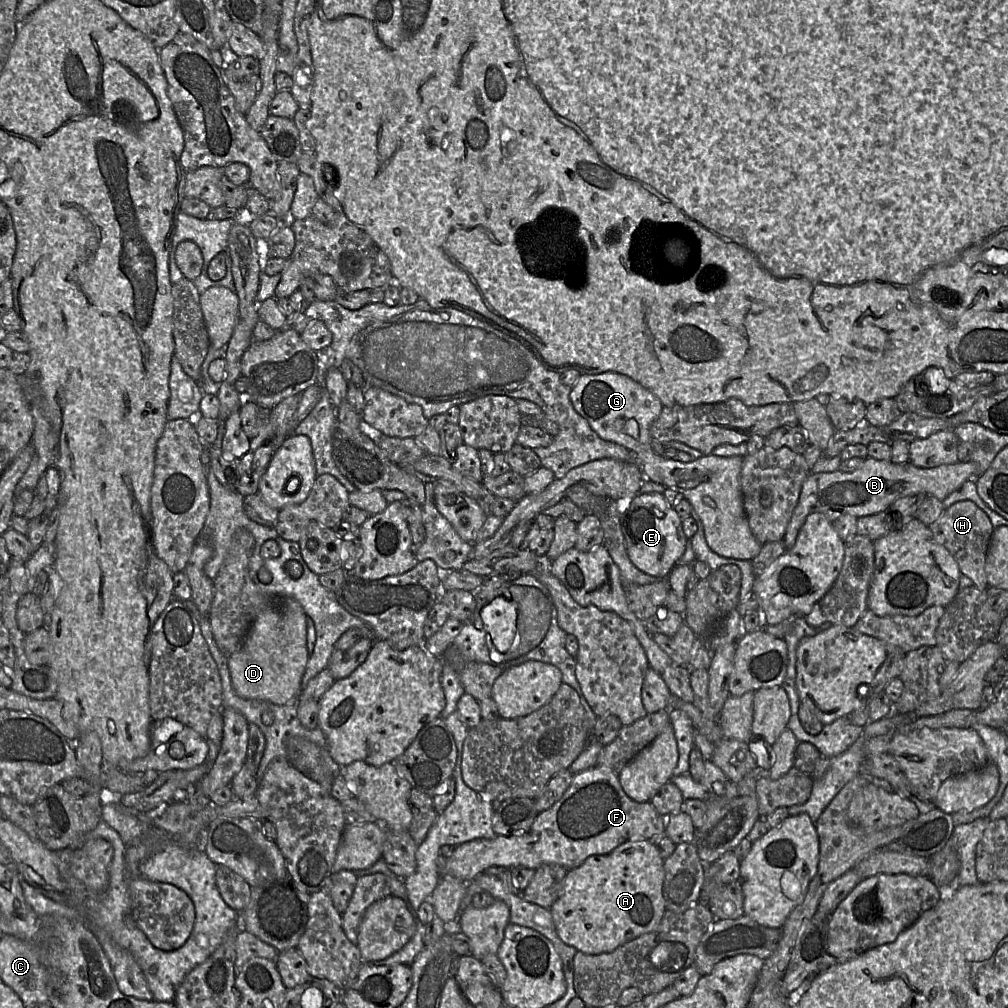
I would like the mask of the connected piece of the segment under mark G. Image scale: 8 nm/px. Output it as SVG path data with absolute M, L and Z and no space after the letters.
M613 371L592 375L583 374L571 388L570 400L575 411L587 420L591 429L600 438L622 445L633 453L634 461L639 464L644 479L663 485L666 489L674 490L692 505L702 522L706 542L712 551L725 558L749 561L760 553L763 545L751 532L743 505L740 473L744 457L719 457L710 454L684 463L656 454L651 447L650 427L664 406L656 395L624 374Z

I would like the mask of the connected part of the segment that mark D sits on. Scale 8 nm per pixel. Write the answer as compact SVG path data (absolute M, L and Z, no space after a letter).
M279 597L276 606L259 613L240 650L228 657L232 686L243 699L286 705L302 692L301 681L308 660L307 615L295 599Z

